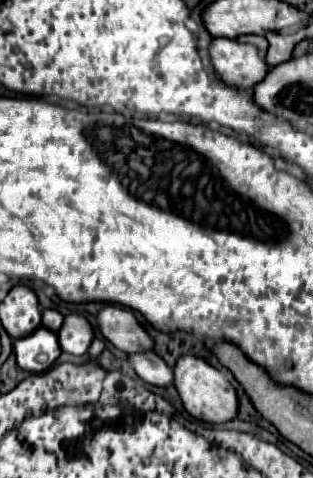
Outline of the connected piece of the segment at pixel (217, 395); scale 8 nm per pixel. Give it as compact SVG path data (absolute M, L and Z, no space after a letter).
M185 354L177 358L173 368L173 386L177 388L185 410L199 420L221 424L235 418L237 414L237 392L231 382L219 370L215 370L211 364L197 356Z

